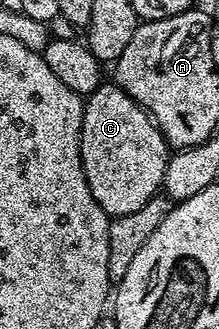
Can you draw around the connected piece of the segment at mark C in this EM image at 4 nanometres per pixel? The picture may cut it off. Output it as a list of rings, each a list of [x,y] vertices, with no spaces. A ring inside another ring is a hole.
[[[105,82],[93,95],[84,99],[80,156],[90,193],[94,193],[94,201],[102,205],[108,216],[135,213],[142,209],[142,205],[146,205],[146,201],[161,194],[169,154],[169,145],[164,140],[164,134],[156,128],[155,121],[121,87],[117,87],[115,82]]]

